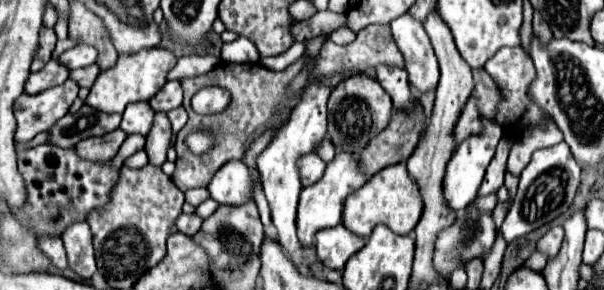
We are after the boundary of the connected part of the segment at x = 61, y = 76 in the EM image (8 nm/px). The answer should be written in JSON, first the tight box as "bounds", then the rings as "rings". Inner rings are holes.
{"bounds":[25,58,69,96],"rings":[[[51,58],[41,72],[29,76],[29,80],[25,82],[25,94],[33,96],[37,92],[45,92],[45,88],[63,84],[67,78],[69,78],[69,70],[65,66],[61,66],[57,58]]]}

